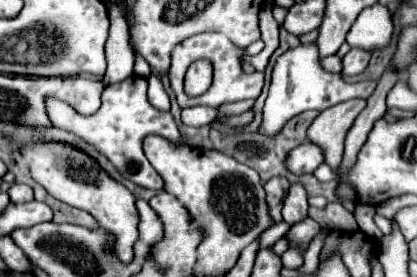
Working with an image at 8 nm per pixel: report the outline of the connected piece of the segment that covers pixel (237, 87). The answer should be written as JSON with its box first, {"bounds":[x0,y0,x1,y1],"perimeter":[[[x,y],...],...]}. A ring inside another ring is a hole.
{"bounds":[169,32,263,108],"perimeter":[[[205,32],[205,34],[197,34],[197,36],[191,36],[187,40],[183,40],[171,54],[171,70],[169,70],[169,80],[171,80],[171,88],[177,96],[177,102],[179,106],[183,108],[202,106],[221,106],[225,102],[239,102],[239,100],[251,100],[251,98],[259,98],[261,94],[261,88],[263,88],[263,72],[253,72],[253,74],[245,74],[241,70],[241,58],[243,50],[239,50],[237,46],[231,44],[229,38],[225,38],[223,34],[219,32]],[[199,58],[207,58],[213,62],[213,84],[211,88],[203,94],[203,96],[197,96],[197,98],[189,98],[185,92],[183,92],[183,76],[185,76],[185,70],[189,68],[191,62],[199,60]]]}

